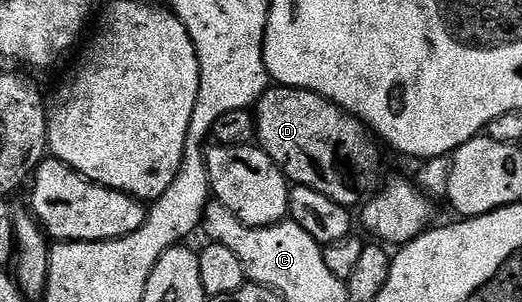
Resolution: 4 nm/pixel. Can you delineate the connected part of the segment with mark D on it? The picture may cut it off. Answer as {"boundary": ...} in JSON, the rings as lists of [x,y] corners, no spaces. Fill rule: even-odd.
{"boundary":[[[270,86],[252,111],[257,147],[263,148],[268,158],[276,162],[276,166],[285,174],[291,185],[299,184],[311,188],[332,198],[332,202],[347,206],[361,205],[379,187],[383,179],[382,156],[378,153],[379,141],[367,131],[362,121],[355,120],[337,104],[331,104],[320,94],[303,88]]]}

